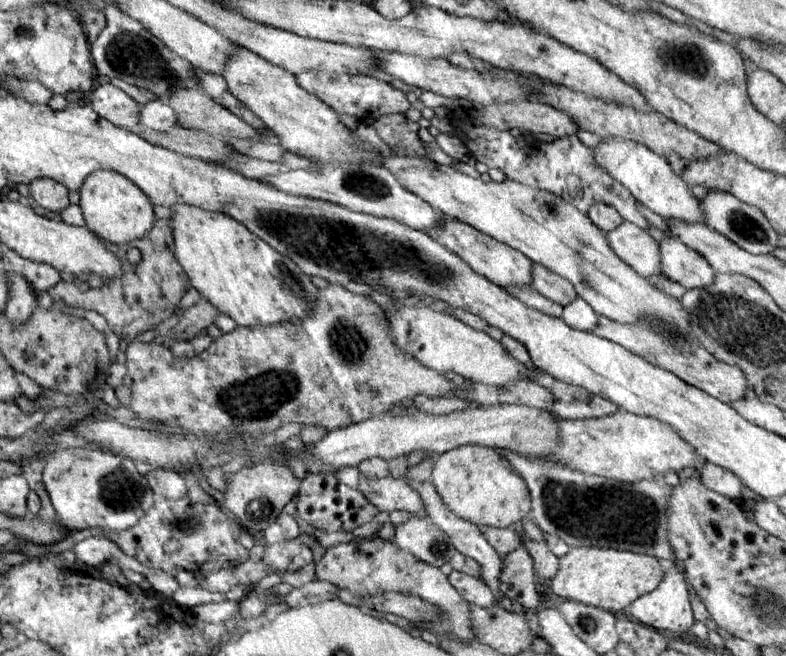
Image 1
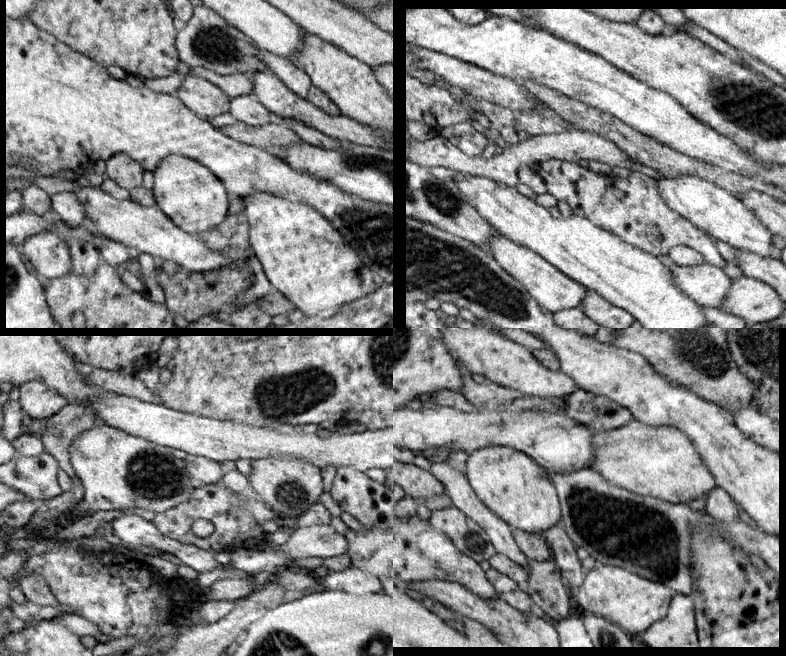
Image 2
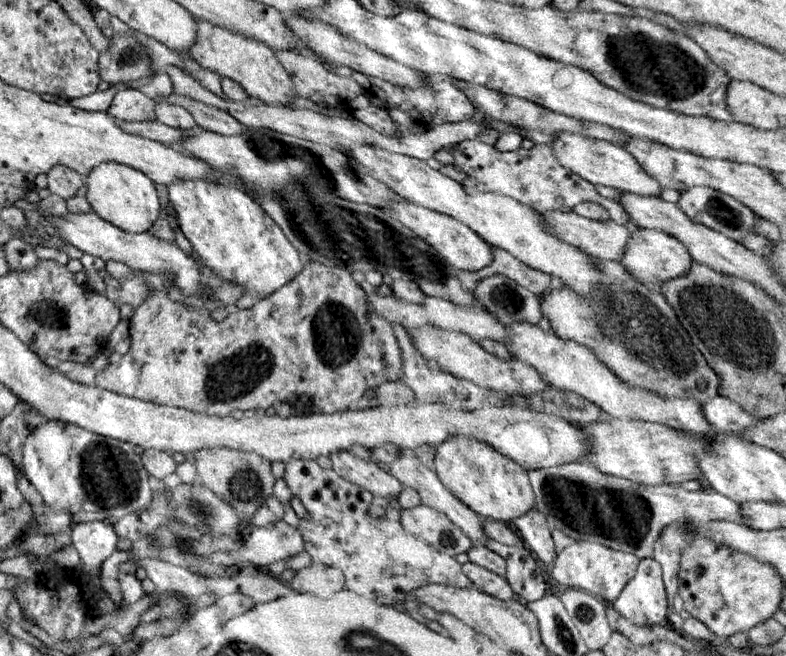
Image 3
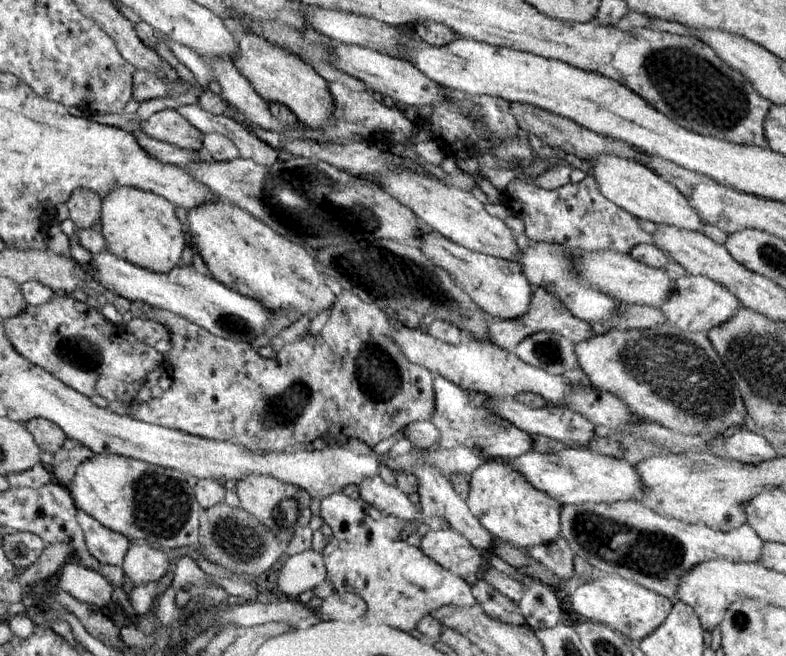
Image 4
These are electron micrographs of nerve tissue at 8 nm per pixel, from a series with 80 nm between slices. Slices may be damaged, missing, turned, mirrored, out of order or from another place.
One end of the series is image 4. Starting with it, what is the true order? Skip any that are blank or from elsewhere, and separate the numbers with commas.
4, 3, 2, 1

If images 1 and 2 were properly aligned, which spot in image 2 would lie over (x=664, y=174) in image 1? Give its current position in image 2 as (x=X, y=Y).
(x=755, y=223)

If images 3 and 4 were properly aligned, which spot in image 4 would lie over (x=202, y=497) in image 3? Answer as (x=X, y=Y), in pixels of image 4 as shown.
(x=243, y=528)

